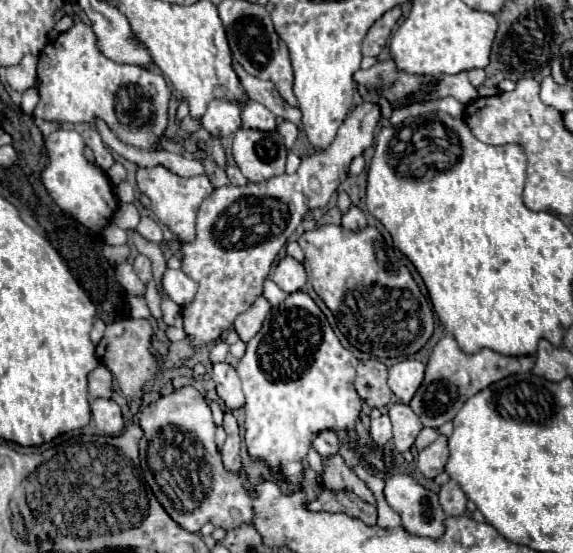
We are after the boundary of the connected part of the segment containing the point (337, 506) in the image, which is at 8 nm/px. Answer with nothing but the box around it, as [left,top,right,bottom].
[308,488,376,524]

